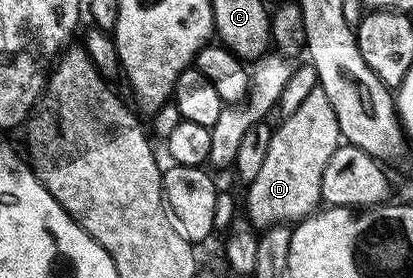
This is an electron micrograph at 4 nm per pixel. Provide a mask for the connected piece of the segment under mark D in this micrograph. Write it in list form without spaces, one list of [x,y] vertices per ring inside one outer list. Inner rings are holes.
[[[315,86],[312,92],[294,110],[293,115],[282,120],[280,127],[276,126],[271,133],[269,153],[261,165],[261,173],[253,177],[251,183],[246,184],[247,217],[256,228],[266,229],[276,223],[302,221],[320,206],[321,177],[325,173],[325,165],[329,165],[329,157],[341,146],[341,136],[337,125],[337,113],[333,113],[333,105],[329,105],[329,97],[325,97],[325,89]]]

